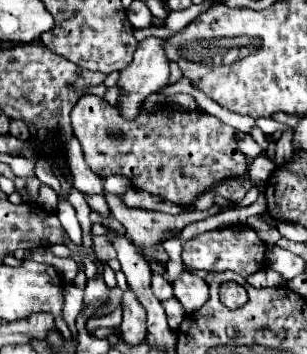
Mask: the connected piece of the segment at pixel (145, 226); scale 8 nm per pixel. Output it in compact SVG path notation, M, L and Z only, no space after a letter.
M103 193L111 215L127 229L127 237L141 249L141 253L151 261L151 245L161 245L161 237L167 231L183 229L185 225L207 219L209 215L221 213L221 205L213 203L213 207L205 211L193 211L193 213L179 213L179 215L167 215L159 211L149 211L141 207L127 207L121 199L121 195Z

